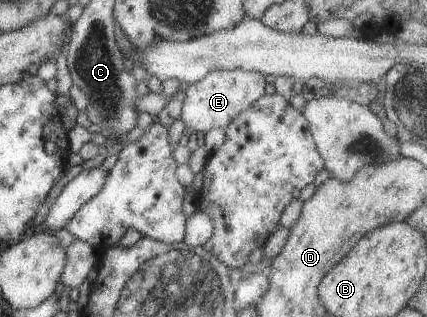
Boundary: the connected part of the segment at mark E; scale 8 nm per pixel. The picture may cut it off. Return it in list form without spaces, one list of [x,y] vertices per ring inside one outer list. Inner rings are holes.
[[[214,69],[208,71],[196,82],[185,85],[185,96],[181,104],[181,121],[194,132],[208,132],[210,129],[224,128],[237,114],[248,108],[260,95],[264,94],[264,75],[256,71],[245,71],[242,69]]]

